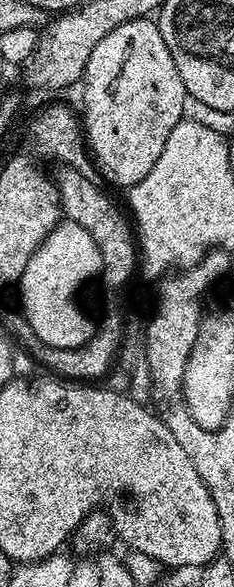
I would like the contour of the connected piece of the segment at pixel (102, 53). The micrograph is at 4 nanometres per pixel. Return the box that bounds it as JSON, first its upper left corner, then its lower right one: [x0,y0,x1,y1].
[81,18,188,189]

